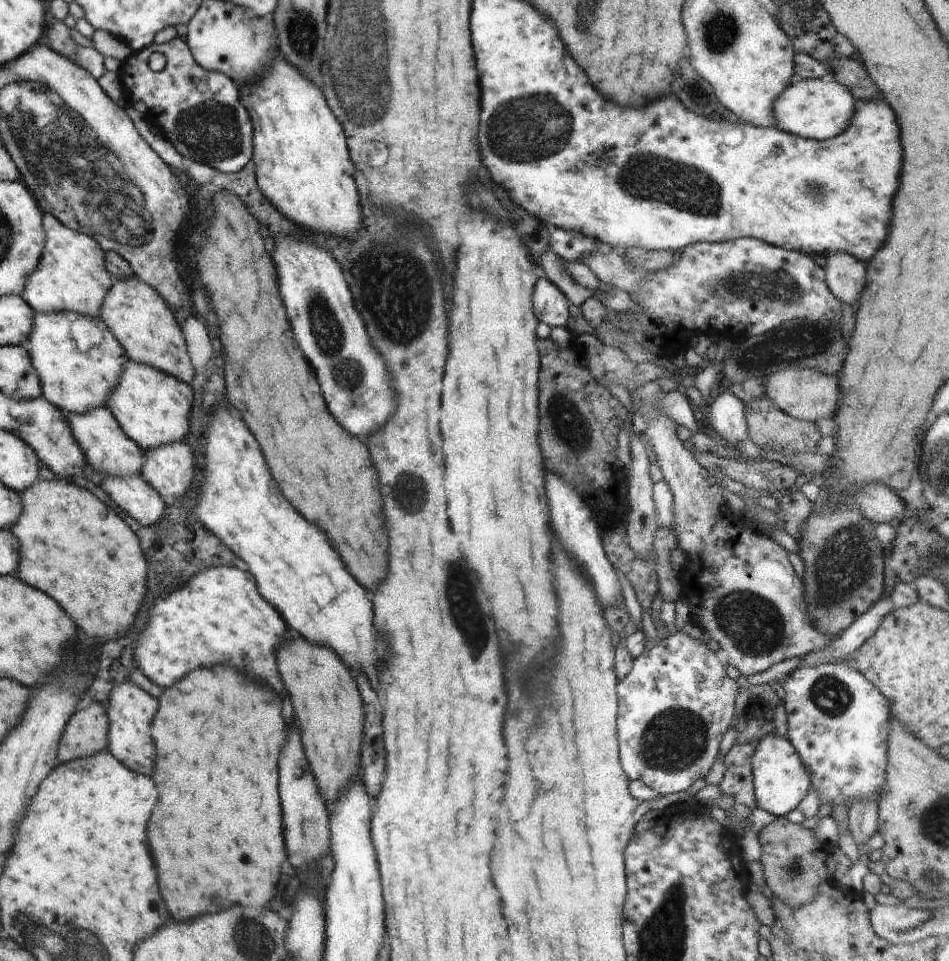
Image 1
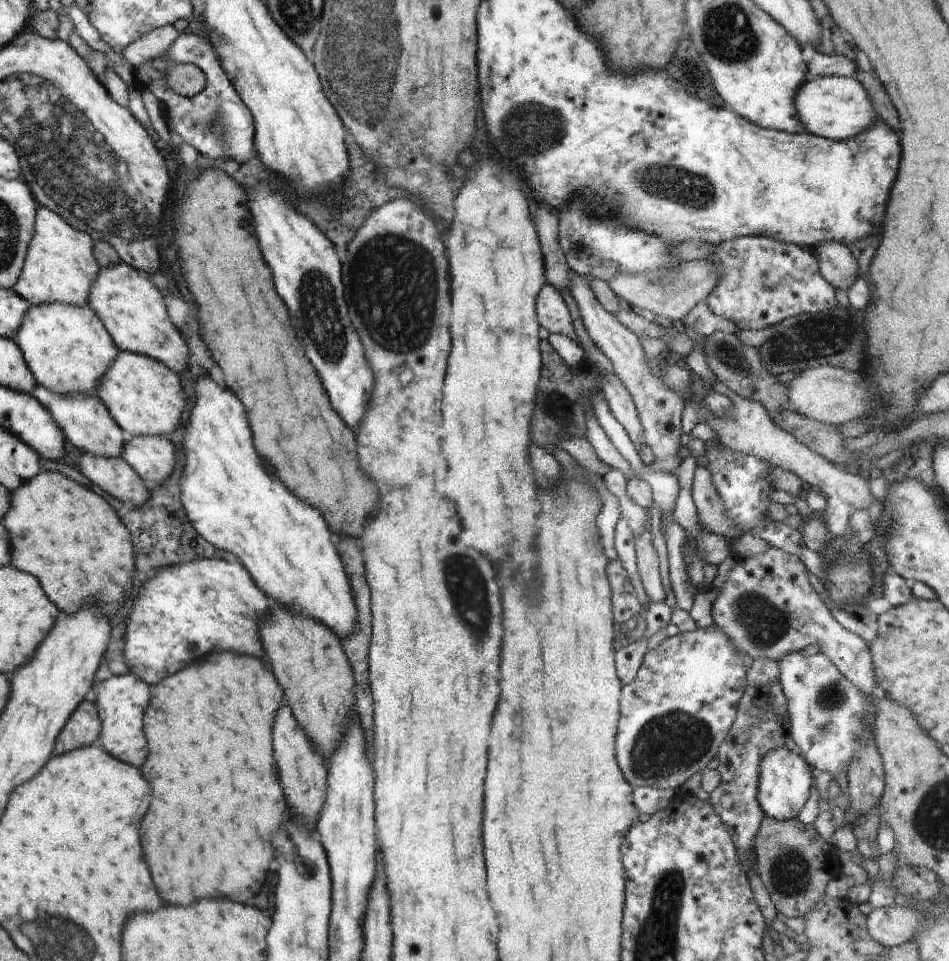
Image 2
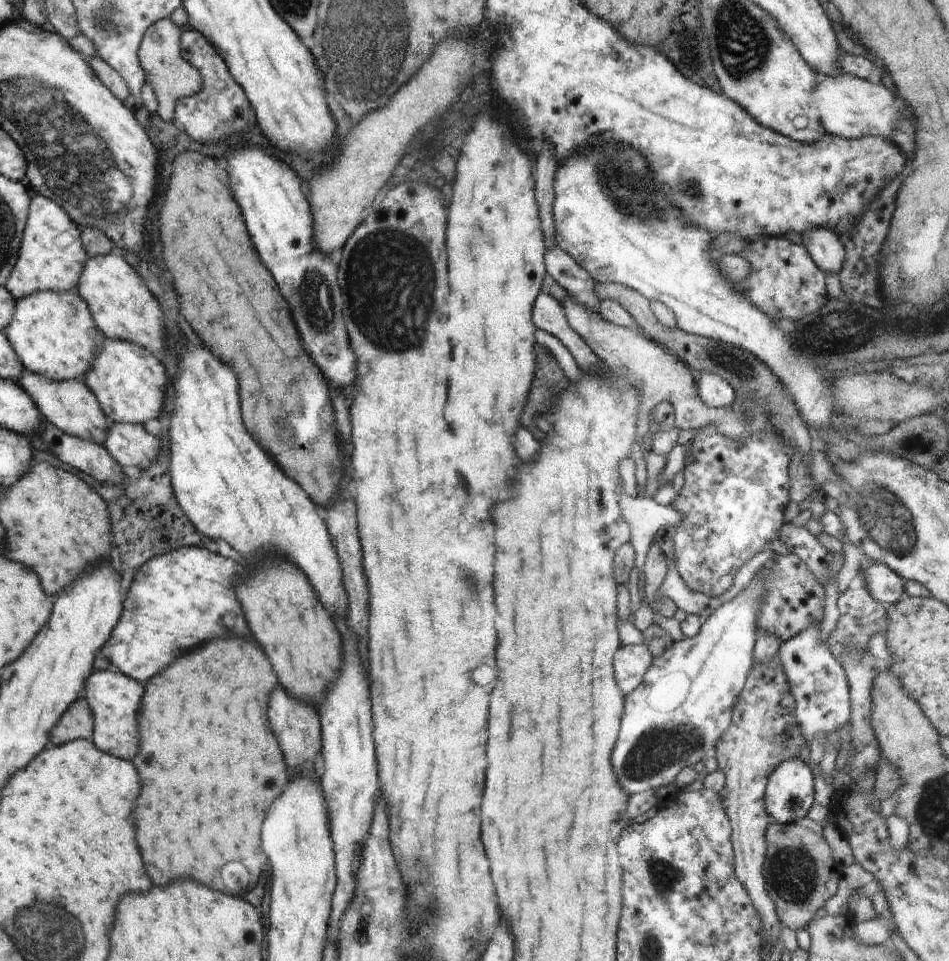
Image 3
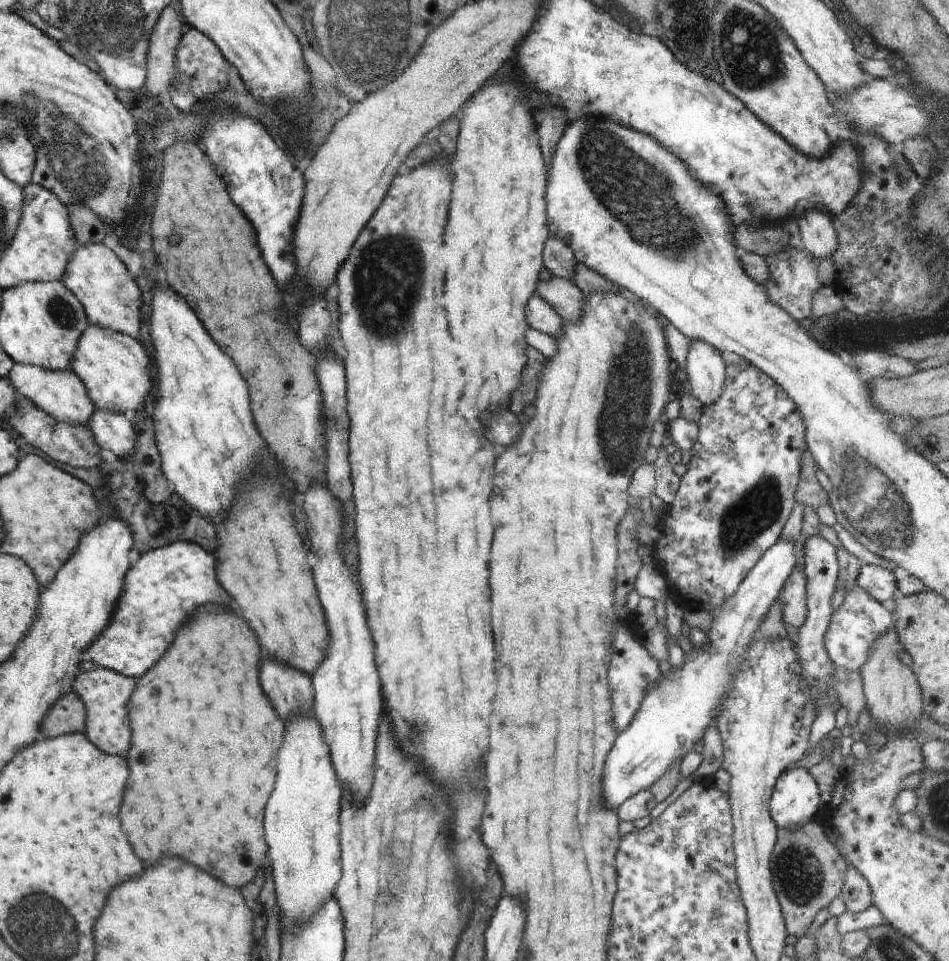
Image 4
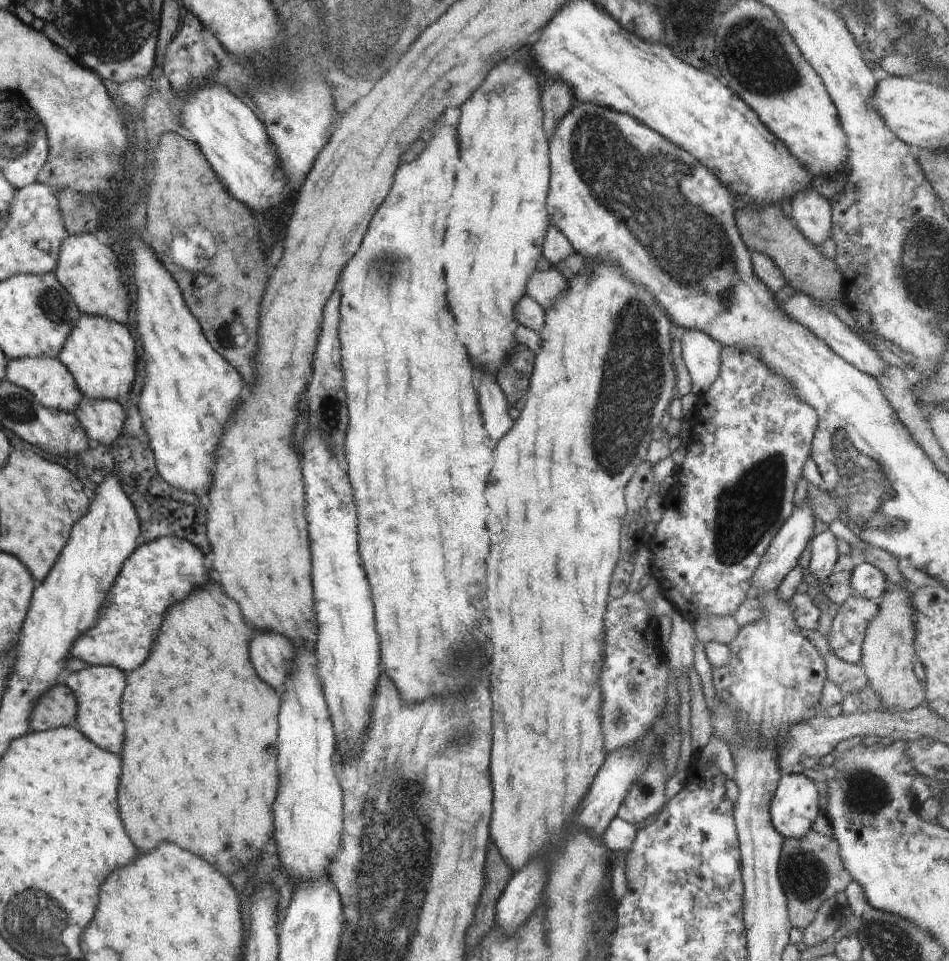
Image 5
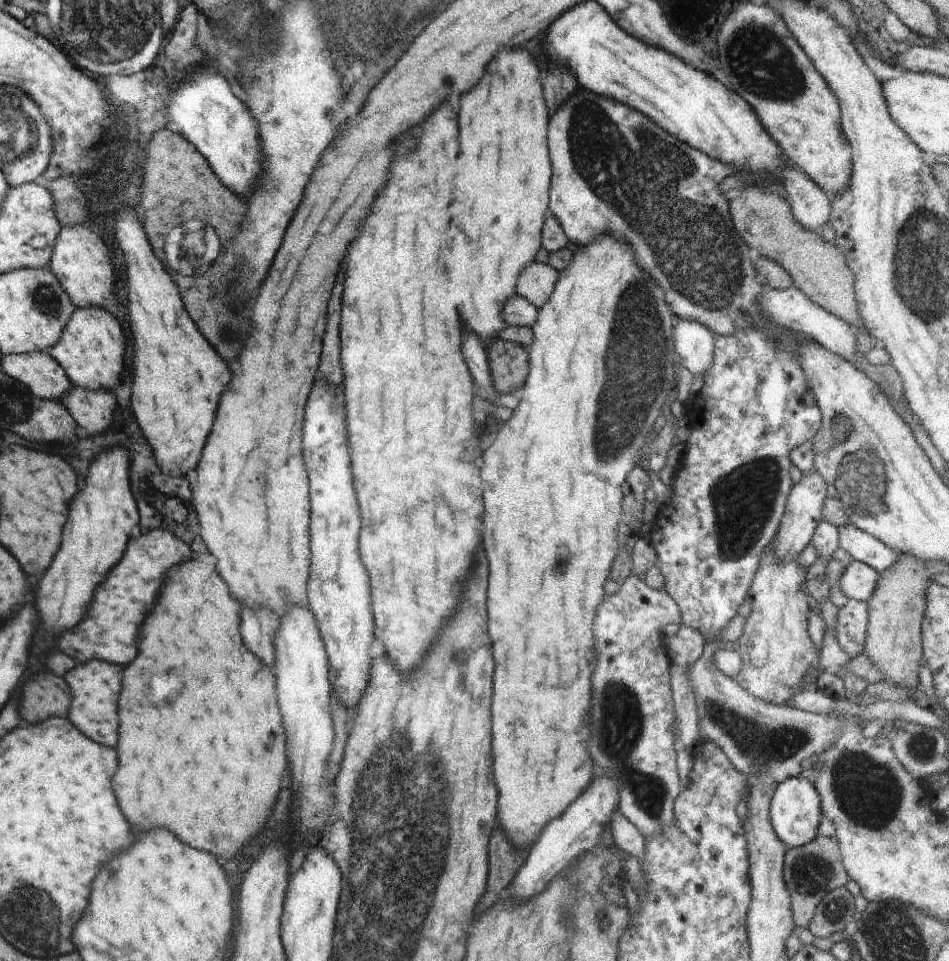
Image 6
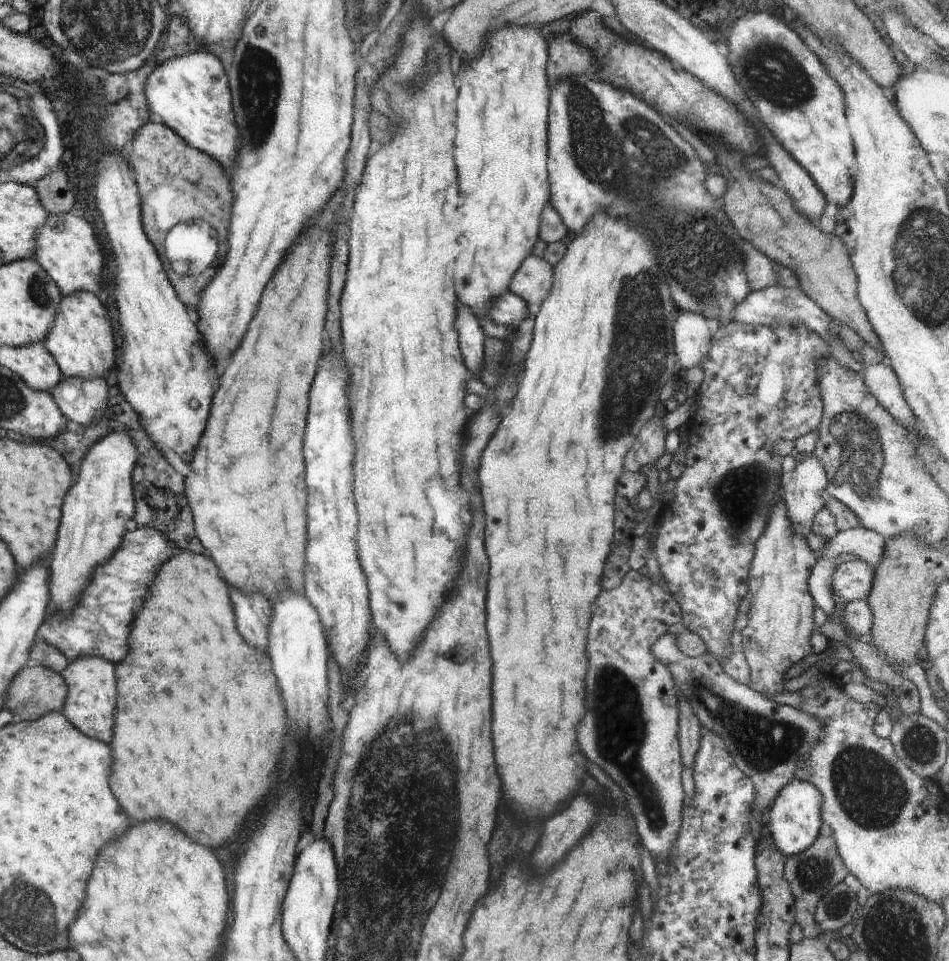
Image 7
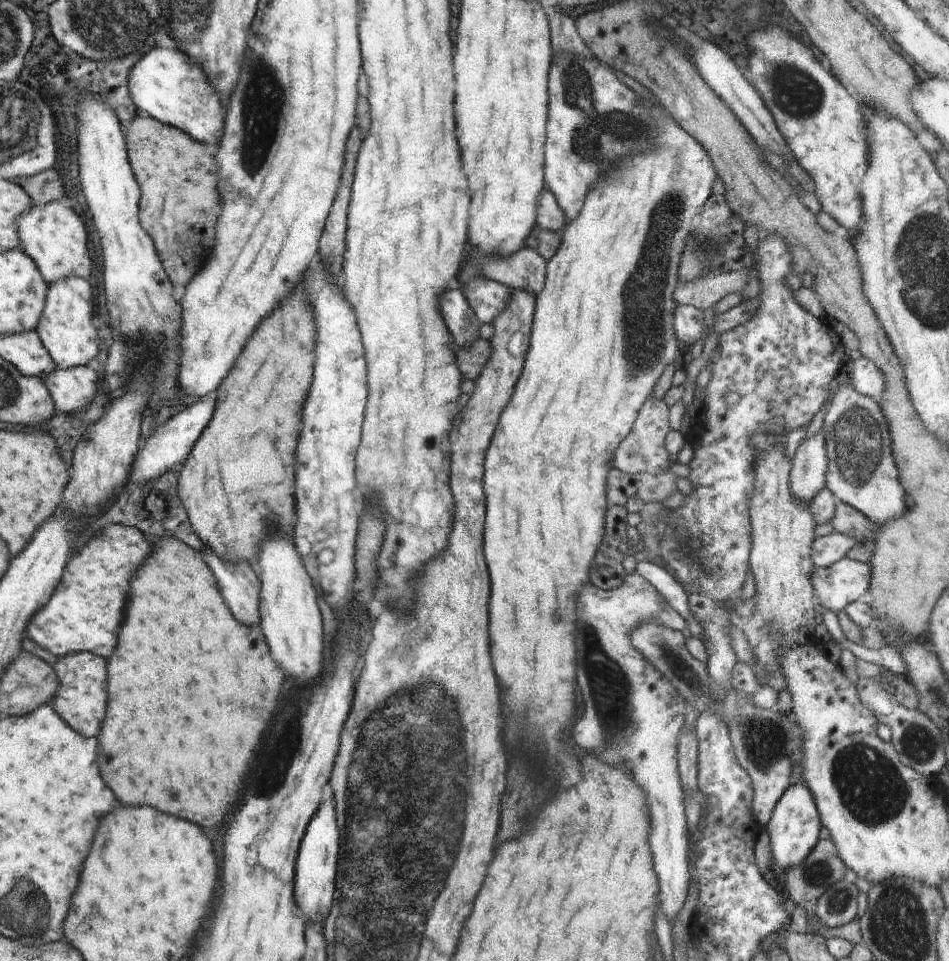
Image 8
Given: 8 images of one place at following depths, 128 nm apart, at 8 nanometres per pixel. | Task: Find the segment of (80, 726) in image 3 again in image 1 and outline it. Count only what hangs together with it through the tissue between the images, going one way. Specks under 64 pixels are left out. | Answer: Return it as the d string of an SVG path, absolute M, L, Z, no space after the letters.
M92 701L88 708L78 710L68 723L61 740L58 758L62 762L78 760L108 750L109 714L105 704Z

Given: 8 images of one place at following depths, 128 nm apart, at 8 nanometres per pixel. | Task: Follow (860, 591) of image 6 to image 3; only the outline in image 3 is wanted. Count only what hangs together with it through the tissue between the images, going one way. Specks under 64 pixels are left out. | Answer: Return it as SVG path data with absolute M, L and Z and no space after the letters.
M873 563L861 574L867 592L884 606L896 604L905 592L905 580L883 563Z

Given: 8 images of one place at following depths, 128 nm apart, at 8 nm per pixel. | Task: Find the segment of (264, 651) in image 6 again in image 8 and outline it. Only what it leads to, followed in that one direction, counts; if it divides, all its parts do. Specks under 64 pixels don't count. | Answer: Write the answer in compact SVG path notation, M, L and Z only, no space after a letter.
M206 548L202 555L234 618L244 624L258 624L261 621L260 594L256 592L256 588L259 588L260 581L255 568L248 562L226 562Z

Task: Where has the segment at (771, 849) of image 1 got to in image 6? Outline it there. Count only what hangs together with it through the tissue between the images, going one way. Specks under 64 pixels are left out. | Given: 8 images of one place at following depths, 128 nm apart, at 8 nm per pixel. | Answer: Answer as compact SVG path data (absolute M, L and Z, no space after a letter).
M817 834L814 840L796 848L788 848L783 864L784 882L791 896L791 911L796 926L809 928L815 908L831 890L846 887L848 873L842 864L842 853L836 837Z

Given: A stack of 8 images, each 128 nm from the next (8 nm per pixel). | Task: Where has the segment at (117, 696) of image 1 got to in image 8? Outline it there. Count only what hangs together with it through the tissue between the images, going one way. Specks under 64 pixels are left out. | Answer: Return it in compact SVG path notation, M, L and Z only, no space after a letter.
M81 652L58 657L53 664L60 680L60 688L52 706L61 718L69 723L78 734L98 736L100 724L106 712L106 666L96 654Z

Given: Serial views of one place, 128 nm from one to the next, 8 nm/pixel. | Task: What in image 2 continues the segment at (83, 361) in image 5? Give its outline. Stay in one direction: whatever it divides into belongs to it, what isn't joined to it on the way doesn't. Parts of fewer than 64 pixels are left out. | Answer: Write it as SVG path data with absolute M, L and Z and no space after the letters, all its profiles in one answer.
M120 350L98 390L96 396L108 408L109 414L119 424L126 436L162 435L166 438L182 422L182 411L188 406L181 396L182 386L178 374L154 358Z

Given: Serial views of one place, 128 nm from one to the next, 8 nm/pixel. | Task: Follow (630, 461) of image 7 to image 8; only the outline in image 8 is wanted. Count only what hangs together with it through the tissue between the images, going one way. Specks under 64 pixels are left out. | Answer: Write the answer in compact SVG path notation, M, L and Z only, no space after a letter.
M652 396L640 408L630 434L622 440L614 454L614 466L625 473L650 473L660 475L671 465L670 454L666 450L665 438L671 431L668 419L669 406L664 399Z

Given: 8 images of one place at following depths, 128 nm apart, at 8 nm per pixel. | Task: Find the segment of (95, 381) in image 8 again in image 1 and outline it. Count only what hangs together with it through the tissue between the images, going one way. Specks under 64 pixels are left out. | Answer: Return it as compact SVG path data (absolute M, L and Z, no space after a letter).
M174 443L144 450L146 454L145 469L141 477L162 498L184 496L194 477L194 450L190 444Z

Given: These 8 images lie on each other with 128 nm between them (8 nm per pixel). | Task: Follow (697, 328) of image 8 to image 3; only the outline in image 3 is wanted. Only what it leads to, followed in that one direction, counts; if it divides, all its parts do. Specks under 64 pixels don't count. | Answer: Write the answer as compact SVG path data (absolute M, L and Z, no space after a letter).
M709 371L695 373L699 398L712 409L730 407L735 400L735 391L718 374Z

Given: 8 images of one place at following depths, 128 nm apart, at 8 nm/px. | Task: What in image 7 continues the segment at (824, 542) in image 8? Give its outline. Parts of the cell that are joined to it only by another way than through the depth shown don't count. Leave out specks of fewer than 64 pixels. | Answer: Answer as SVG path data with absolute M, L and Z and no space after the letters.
M858 526L848 530L837 531L836 536L825 543L808 578L808 590L812 595L814 604L818 608L822 608L828 616L836 611L835 605L837 601L832 590L832 575L836 568L834 563L836 556L844 553L852 554L852 556L856 556L857 559L863 560L875 569L884 558L884 549L885 538L873 530Z

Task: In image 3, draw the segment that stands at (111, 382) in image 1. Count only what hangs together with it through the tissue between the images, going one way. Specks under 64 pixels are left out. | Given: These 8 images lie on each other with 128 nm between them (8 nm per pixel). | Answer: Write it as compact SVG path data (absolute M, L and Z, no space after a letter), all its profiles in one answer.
M42 291L16 300L15 316L4 334L8 336L25 369L54 381L84 378L92 369L96 354L100 352L102 340L106 338L96 326L88 304L72 291Z

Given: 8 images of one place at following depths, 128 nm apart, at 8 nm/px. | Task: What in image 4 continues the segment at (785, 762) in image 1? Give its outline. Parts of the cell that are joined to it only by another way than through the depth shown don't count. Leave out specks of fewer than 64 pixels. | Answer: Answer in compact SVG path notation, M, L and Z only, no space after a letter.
M804 768L786 770L778 778L769 803L769 812L778 829L796 829L813 821L822 805L820 786Z

